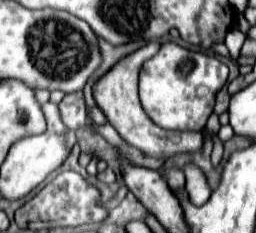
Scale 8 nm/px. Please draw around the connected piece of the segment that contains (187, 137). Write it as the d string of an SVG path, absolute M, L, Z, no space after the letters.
M152 41L148 45L144 45L142 49L130 53L128 57L120 59L96 85L94 85L94 99L98 103L98 107L104 111L106 119L110 121L110 125L118 131L118 135L132 147L140 149L146 157L152 159L170 159L178 153L194 153L194 151L202 151L204 145L204 137L200 131L168 131L168 129L160 129L156 123L152 123L152 119L146 115L140 97L138 97L138 73L140 67L144 65L144 61L148 61L152 55L156 55L156 51L160 49L160 43Z

